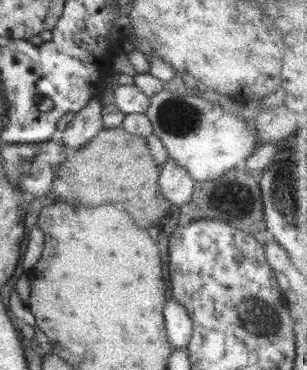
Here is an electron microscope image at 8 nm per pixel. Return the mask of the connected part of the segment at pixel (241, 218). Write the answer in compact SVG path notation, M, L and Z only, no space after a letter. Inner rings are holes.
M241 161L233 169L225 171L223 175L211 181L195 182L191 192L191 201L179 209L179 227L185 226L189 221L199 221L201 219L215 219L222 221L235 229L254 234L255 232L265 232L265 224L262 212L262 199L259 195L257 181L253 175L246 171L244 162ZM201 209L201 215L199 215ZM211 209L211 217L209 217Z

